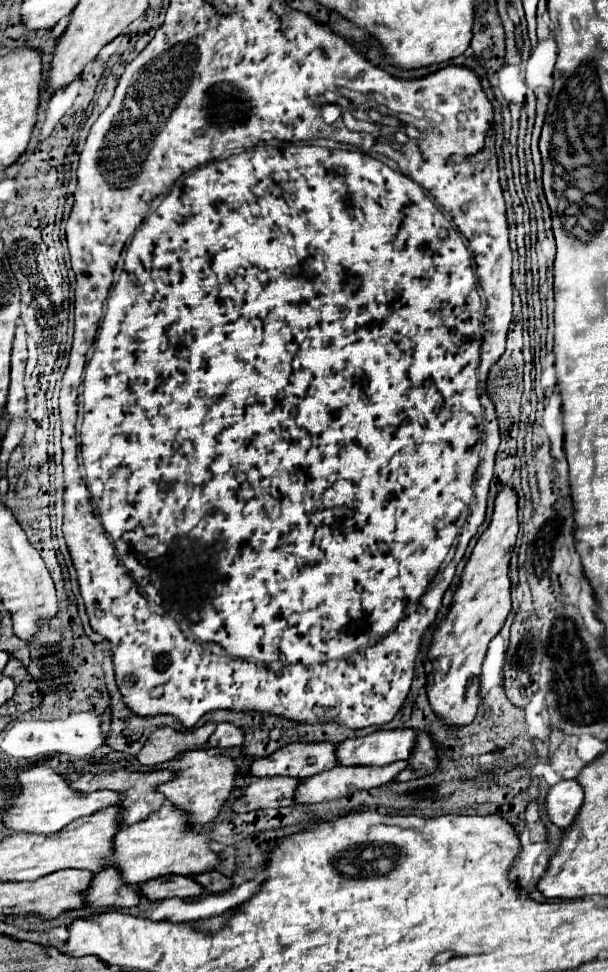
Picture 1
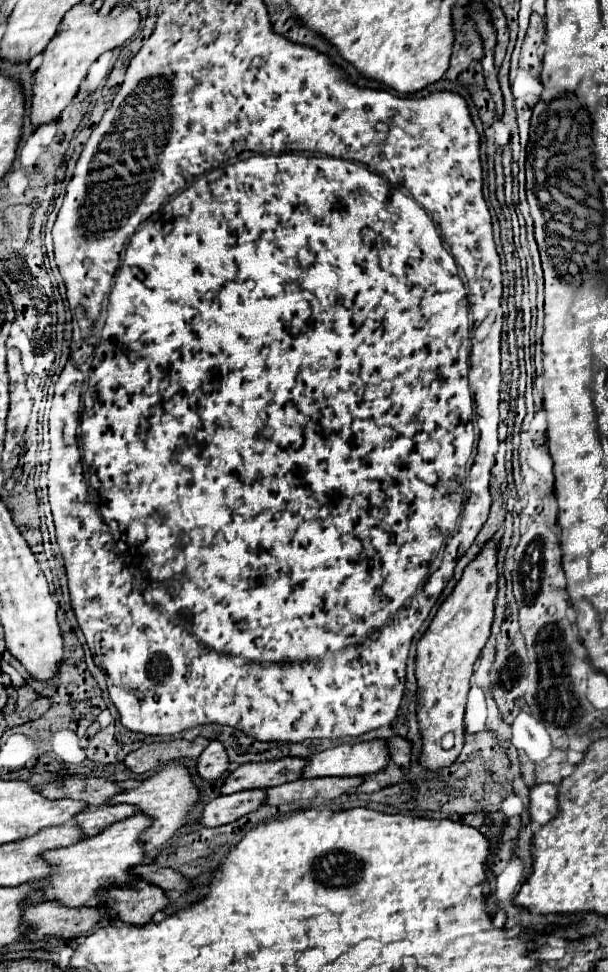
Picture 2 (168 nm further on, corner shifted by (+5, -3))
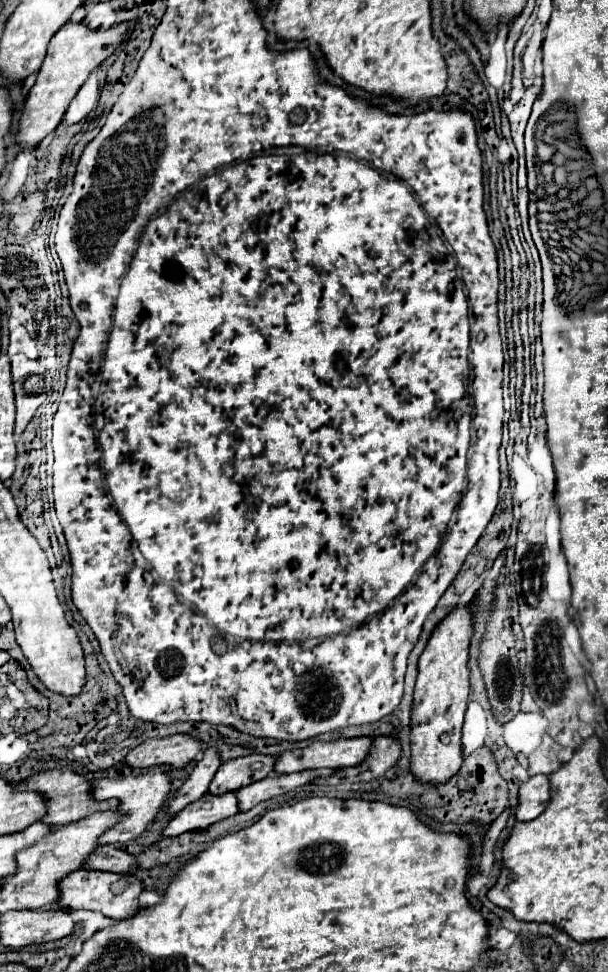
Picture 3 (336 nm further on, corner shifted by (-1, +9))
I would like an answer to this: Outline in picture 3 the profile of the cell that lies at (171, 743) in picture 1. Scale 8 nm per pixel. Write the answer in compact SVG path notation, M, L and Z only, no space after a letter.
M173 735L163 739L147 739L139 747L131 749L125 757L125 765L133 769L169 765L173 769L183 769L191 763L201 747L189 739L189 735Z

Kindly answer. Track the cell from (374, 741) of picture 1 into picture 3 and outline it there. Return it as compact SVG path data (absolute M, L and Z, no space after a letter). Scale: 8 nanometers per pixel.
M357 737L357 739L337 739L337 741L315 741L305 749L283 751L275 759L275 773L295 773L303 769L343 769L353 767L367 755L371 747L371 737Z

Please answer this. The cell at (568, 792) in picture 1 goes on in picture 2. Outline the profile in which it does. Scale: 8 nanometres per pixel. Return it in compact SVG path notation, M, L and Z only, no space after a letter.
M537 783L533 787L533 793L529 797L531 799L529 801L529 815L533 813L531 815L533 823L545 825L559 813L557 795L559 795L559 787L553 785L553 783Z

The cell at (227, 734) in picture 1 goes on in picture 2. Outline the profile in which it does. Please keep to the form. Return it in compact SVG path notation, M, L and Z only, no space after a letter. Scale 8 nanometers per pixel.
M219 739L211 741L209 747L199 755L199 763L197 763L199 775L211 781L211 779L221 777L227 771L227 767L229 767L229 757L223 743Z

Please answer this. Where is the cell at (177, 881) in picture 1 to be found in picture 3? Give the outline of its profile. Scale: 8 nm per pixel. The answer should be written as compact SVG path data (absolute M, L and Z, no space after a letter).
M73 871L71 875L63 877L59 881L59 899L57 905L67 911L79 911L79 909L89 909L89 911L99 911L105 917L111 919L125 919L137 913L139 905L139 893L143 891L141 881L135 875L121 875L121 873L103 873L103 871Z

